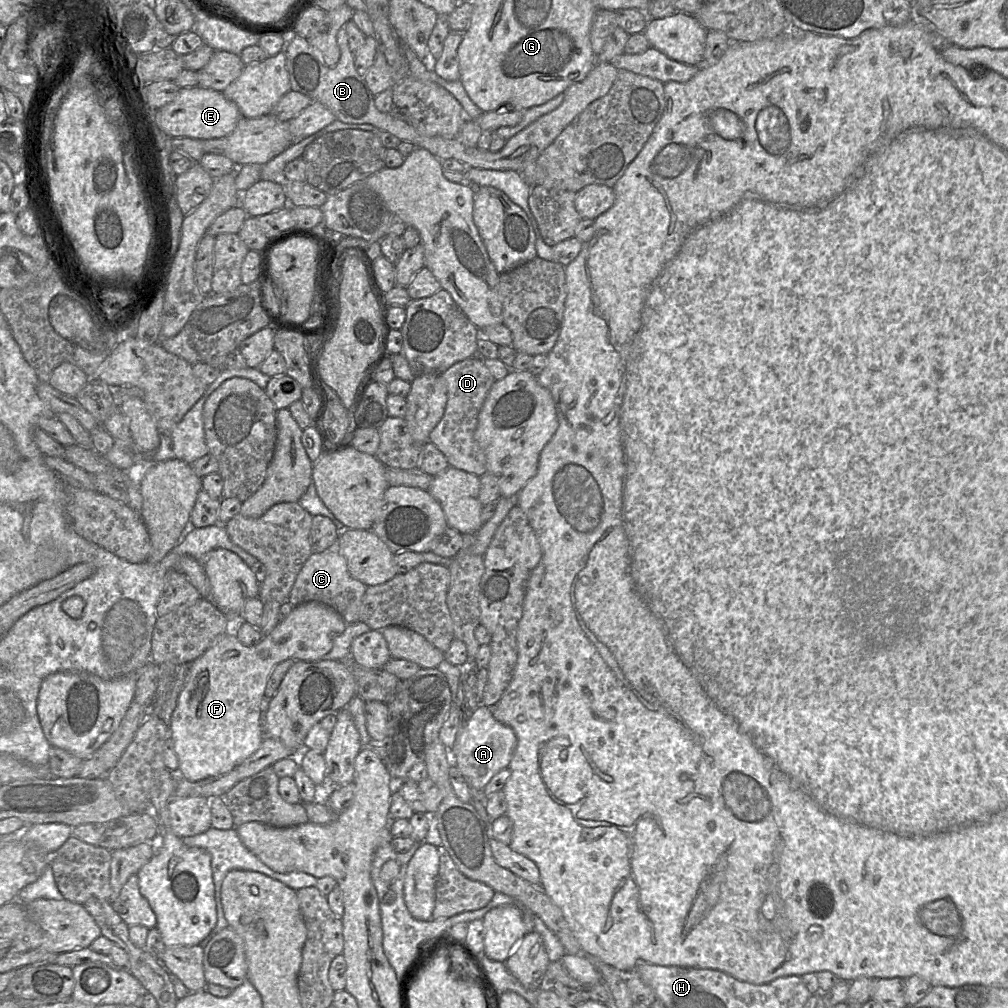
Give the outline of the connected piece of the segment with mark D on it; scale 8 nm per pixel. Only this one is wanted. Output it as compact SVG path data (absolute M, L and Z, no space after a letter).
M479 355L456 362L442 375L446 383L447 403L443 417L430 432L428 440L445 456L449 467L480 477L488 470L485 454L475 440L474 432L478 414L495 379Z

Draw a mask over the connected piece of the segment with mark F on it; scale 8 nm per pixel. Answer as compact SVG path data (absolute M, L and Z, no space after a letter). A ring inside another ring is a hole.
M317 601L304 602L294 606L259 643L244 645L234 631L228 632L192 661L169 724L170 738L173 740L173 749L178 759L175 775L196 782L225 774L251 756L264 738L265 714L261 712L261 700L273 668L287 659L323 659L332 649L334 639L344 632L346 626L342 616L333 608Z

